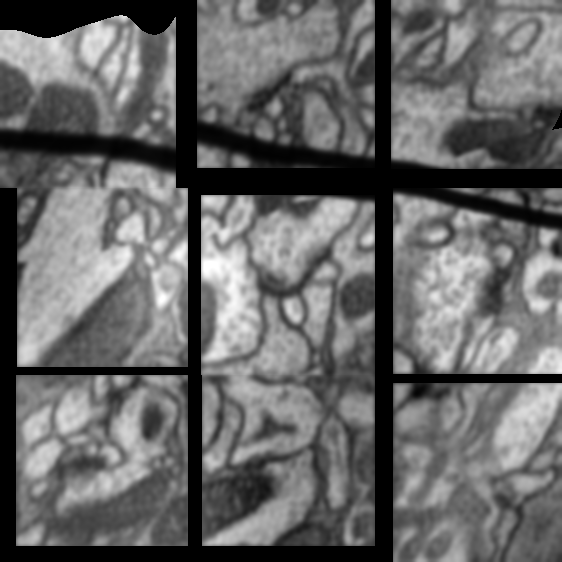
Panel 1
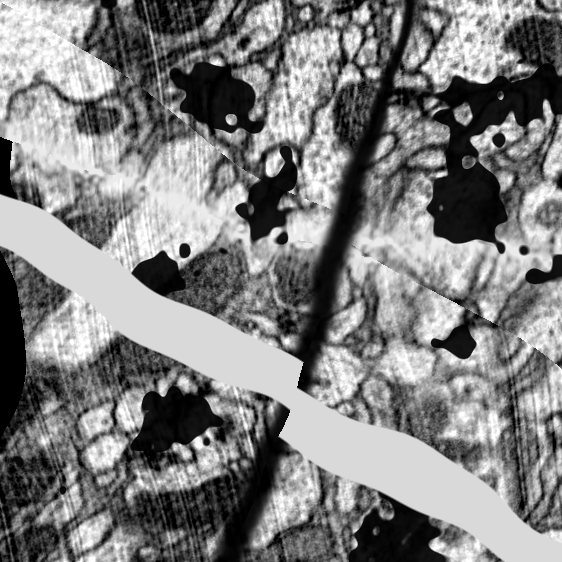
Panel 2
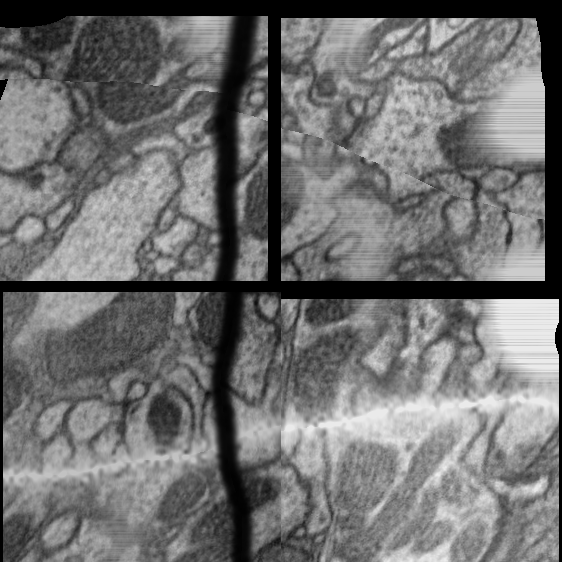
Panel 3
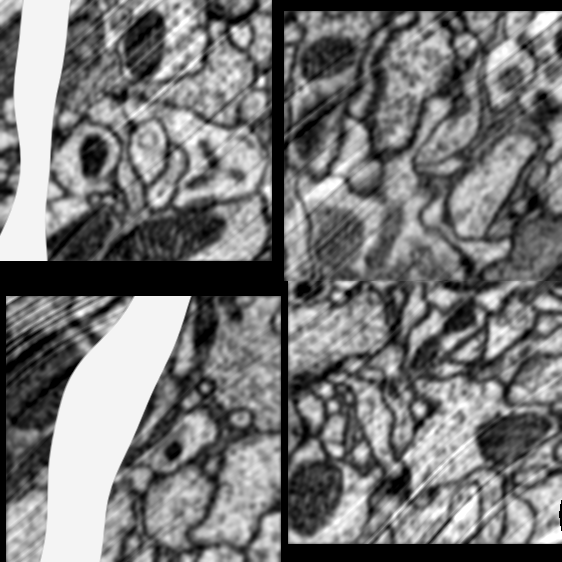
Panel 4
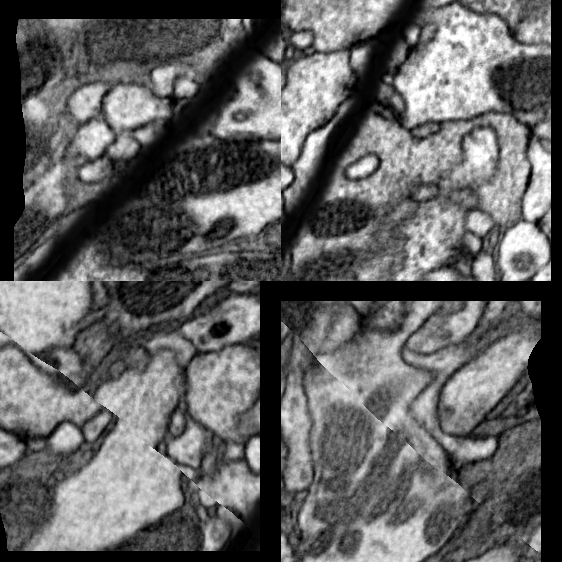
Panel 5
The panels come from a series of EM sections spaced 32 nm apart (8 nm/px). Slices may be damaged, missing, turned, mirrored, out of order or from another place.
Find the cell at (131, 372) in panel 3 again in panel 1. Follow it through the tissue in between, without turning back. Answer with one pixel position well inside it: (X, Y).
(102, 388)

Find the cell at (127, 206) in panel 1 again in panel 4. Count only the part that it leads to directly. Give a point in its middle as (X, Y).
(133, 545)

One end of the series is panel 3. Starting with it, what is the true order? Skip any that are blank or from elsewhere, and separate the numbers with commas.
3, 5, 4, 1, 2

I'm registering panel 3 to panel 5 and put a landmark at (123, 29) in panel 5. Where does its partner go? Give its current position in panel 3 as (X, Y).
(82, 347)

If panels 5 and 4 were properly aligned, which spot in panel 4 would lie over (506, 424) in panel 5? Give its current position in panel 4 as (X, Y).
(516, 222)

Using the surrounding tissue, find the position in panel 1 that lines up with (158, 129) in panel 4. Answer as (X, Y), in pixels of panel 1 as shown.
(213, 390)

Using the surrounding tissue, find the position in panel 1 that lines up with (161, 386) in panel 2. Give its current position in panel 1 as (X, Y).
(97, 381)

